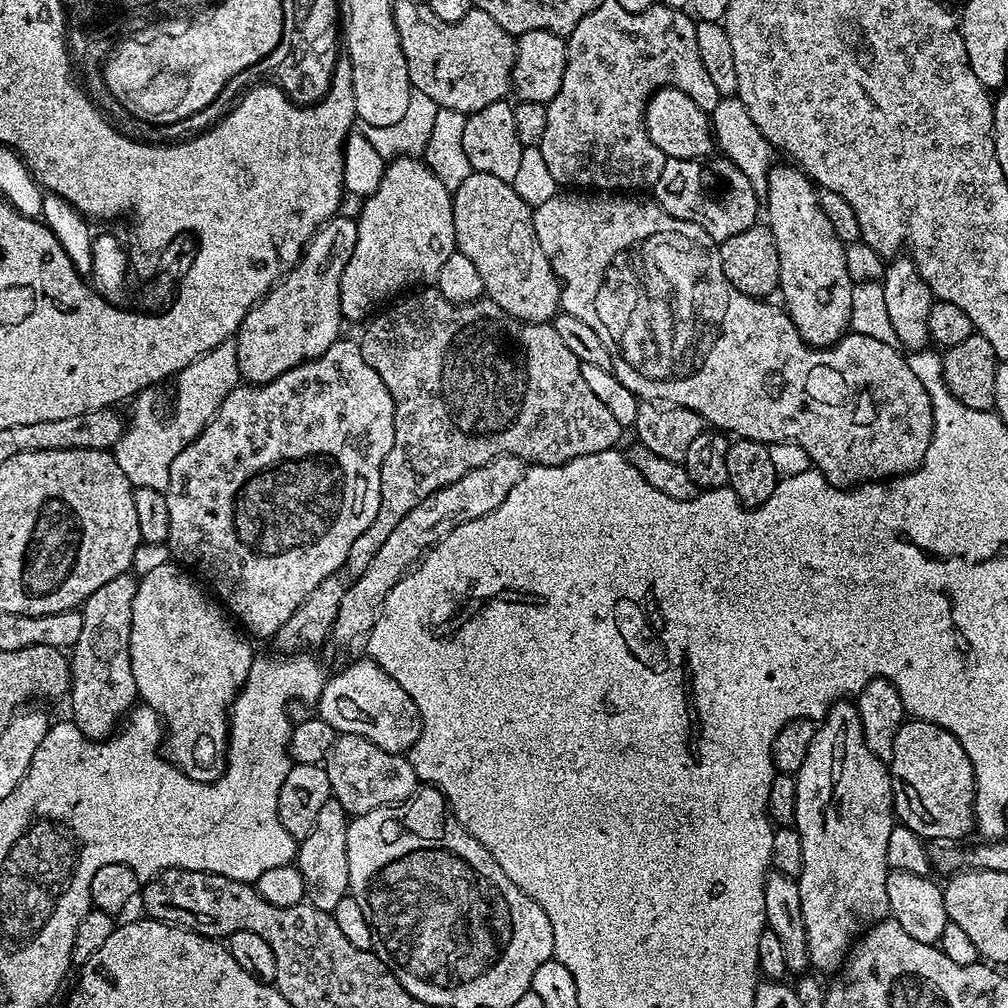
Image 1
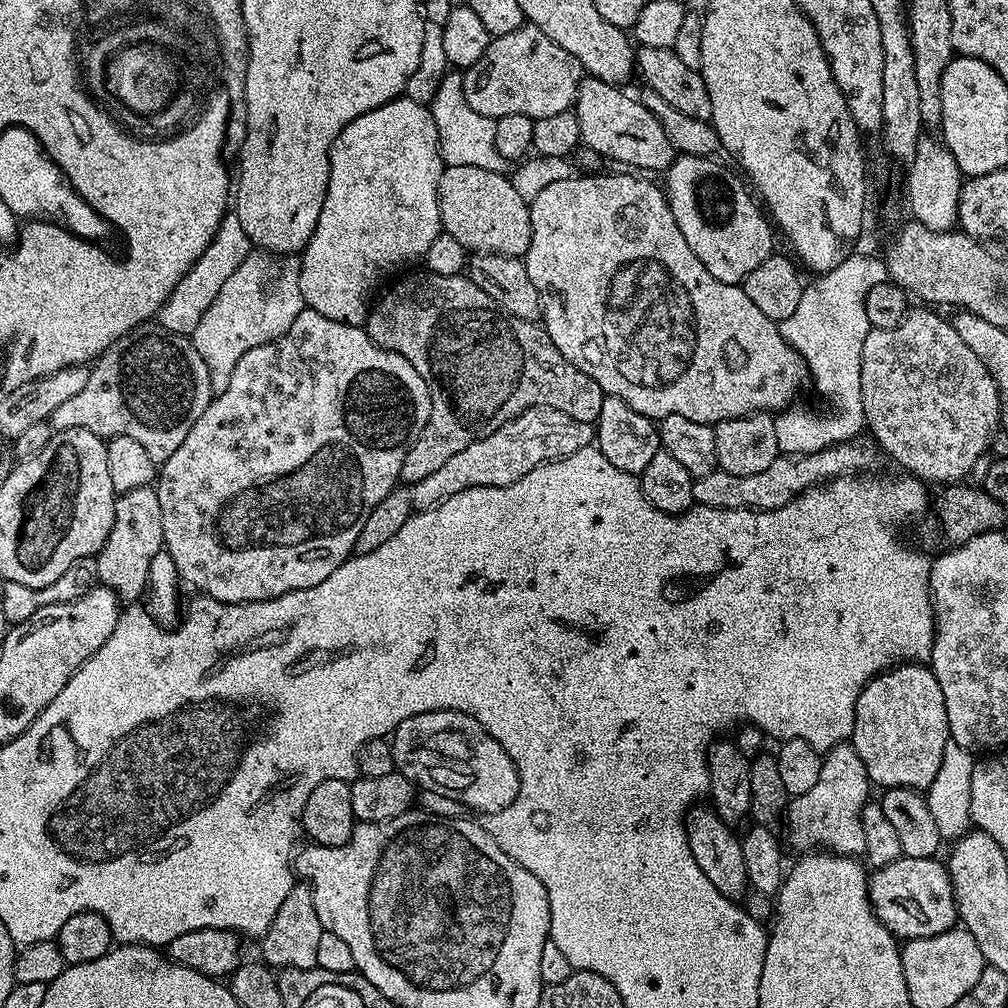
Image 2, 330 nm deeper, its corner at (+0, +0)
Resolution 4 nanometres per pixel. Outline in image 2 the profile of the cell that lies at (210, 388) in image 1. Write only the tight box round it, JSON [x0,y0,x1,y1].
[190,248,305,393]

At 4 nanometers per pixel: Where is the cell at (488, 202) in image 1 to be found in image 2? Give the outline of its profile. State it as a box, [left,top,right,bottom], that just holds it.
[438,166,532,258]

